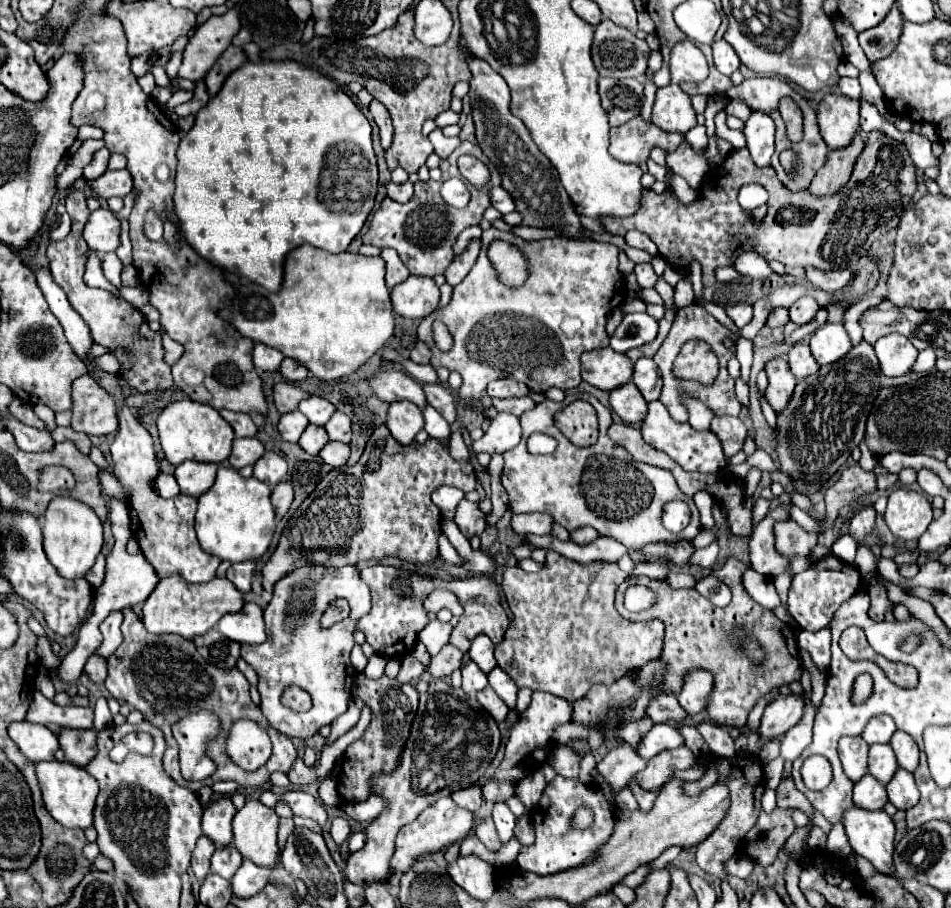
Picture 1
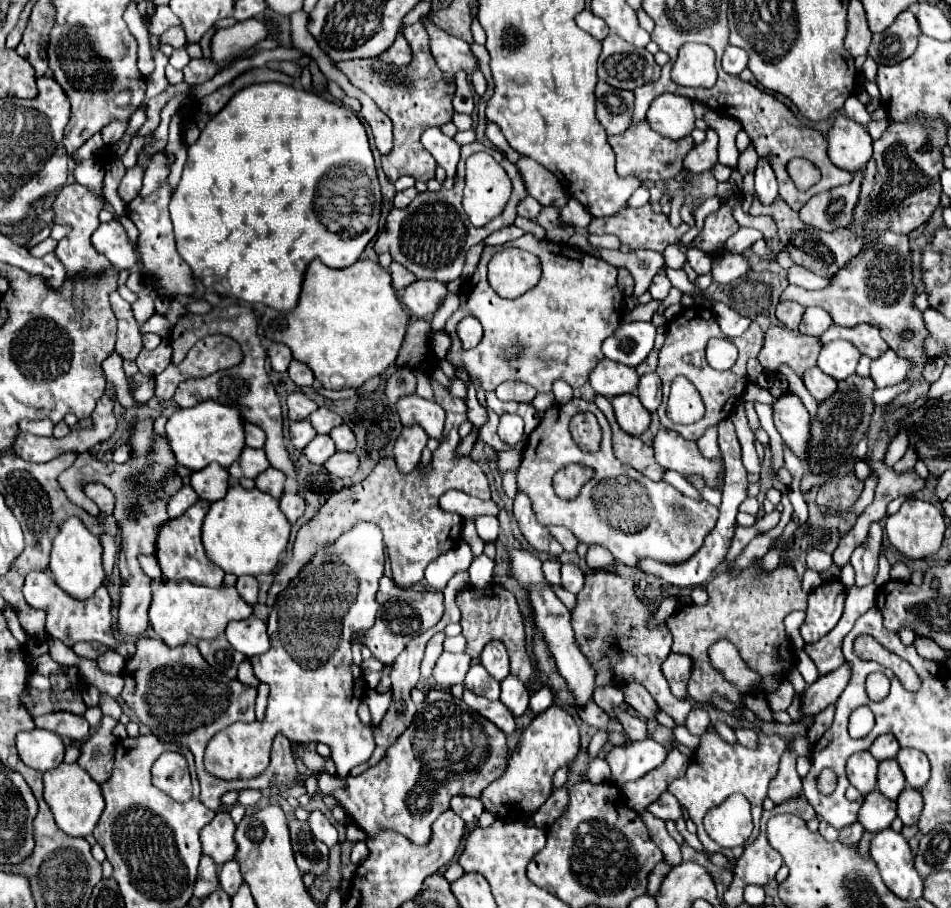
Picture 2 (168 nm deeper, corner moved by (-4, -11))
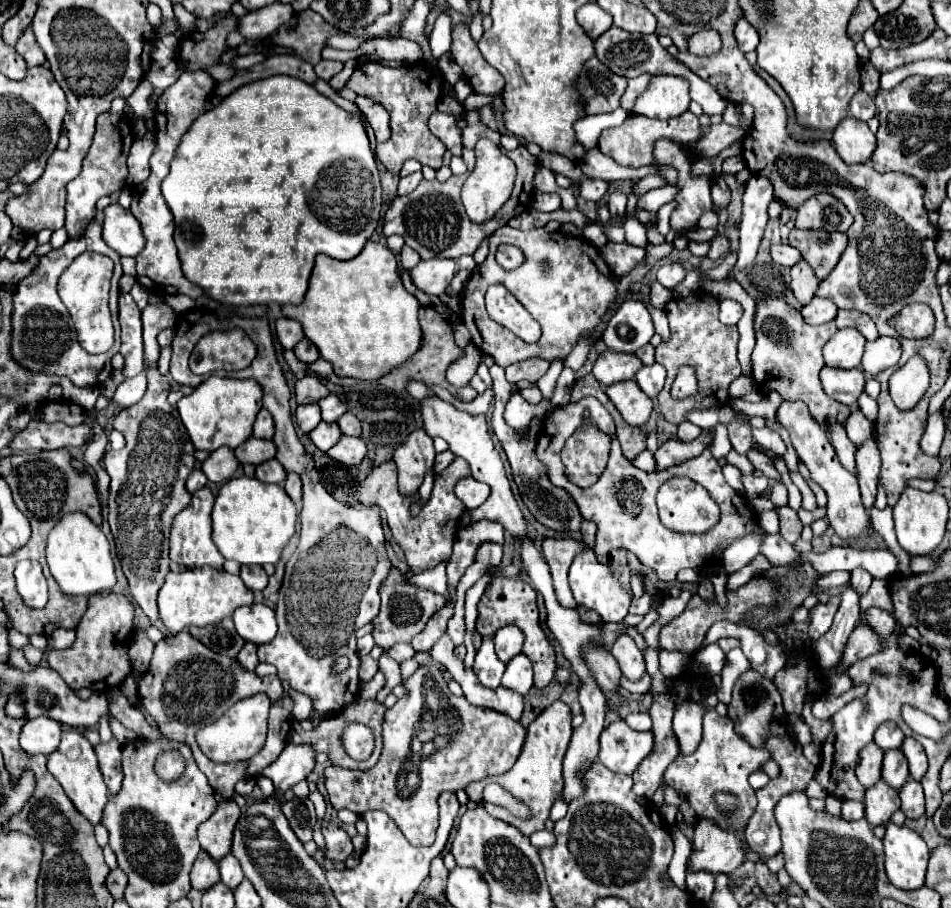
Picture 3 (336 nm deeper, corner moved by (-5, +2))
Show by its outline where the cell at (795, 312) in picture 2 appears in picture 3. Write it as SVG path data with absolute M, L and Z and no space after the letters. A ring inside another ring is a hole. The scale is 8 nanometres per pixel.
M805 260L797 262L791 268L791 290L799 304L807 304L815 296L817 286L819 286L819 278Z

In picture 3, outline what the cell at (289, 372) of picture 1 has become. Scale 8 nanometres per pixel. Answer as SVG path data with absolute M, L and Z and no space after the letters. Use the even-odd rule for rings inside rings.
M303 338L297 346L295 346L295 356L297 356L297 360L301 360L303 364L313 364L317 358L319 358L319 352L317 352L317 348L307 340L307 338Z

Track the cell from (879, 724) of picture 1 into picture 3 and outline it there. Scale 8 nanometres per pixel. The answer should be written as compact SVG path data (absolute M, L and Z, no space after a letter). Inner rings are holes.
M885 722L877 728L875 732L875 744L883 750L891 750L891 748L901 748L905 734L901 732L901 728L895 722Z

